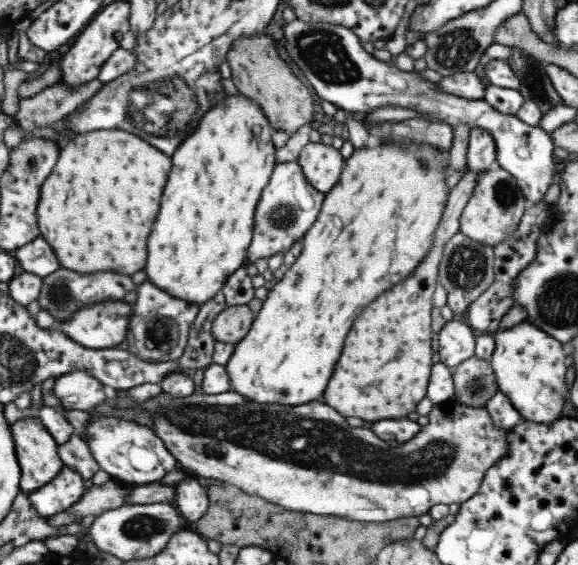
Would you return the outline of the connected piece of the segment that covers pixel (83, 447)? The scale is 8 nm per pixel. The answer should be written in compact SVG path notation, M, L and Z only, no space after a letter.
M76 432L68 443L59 446L59 454L63 458L65 466L76 469L85 480L92 479L101 469L99 462L92 455L86 439L77 435Z

